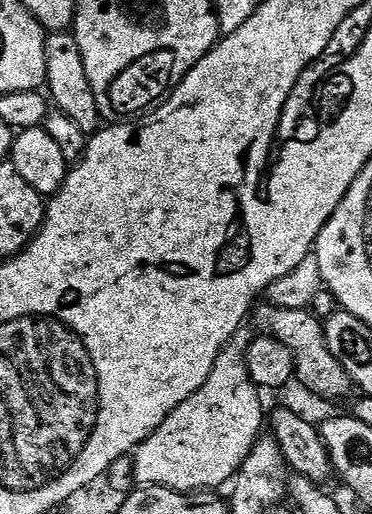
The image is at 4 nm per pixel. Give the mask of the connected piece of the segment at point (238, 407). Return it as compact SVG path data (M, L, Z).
M224 350L217 358L209 378L205 378L205 386L197 390L145 442L141 442L133 453L135 466L135 483L139 486L165 486L169 490L177 490L194 494L208 490L219 490L223 483L234 481L236 472L242 466L265 428L265 412L263 416L263 400L260 389L249 378L249 370L242 351Z

